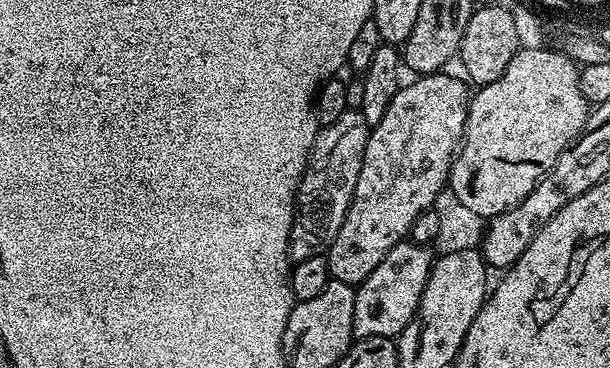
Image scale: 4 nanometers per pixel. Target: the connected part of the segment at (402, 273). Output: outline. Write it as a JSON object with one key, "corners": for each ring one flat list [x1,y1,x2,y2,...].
{"corners":[[402,241,394,245,382,257,378,269,370,273,356,287,354,297,354,329,356,339,366,337,386,337,391,339,406,329,409,321,416,316,418,301,422,297,422,289,426,289,428,275,432,271,434,255,428,252,425,244,415,241]]}

